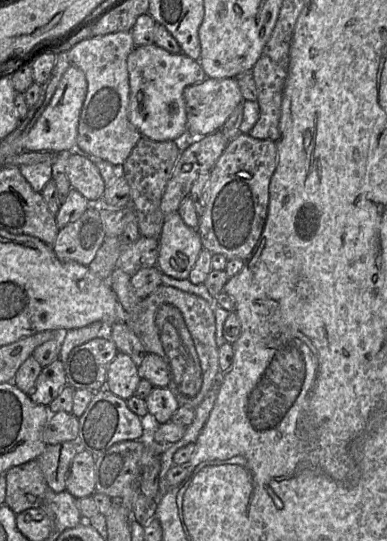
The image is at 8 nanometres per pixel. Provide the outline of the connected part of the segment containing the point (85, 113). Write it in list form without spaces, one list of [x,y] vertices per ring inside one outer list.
[[[121,31],[84,39],[68,51],[70,65],[81,69],[87,80],[87,94],[78,124],[77,150],[109,162],[118,171],[142,137],[128,118],[127,58],[135,47],[131,31]]]

